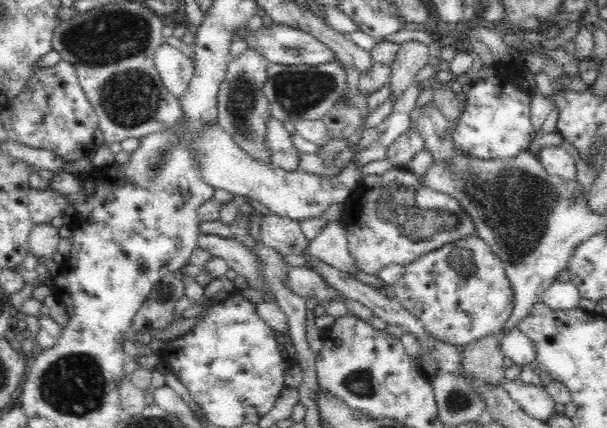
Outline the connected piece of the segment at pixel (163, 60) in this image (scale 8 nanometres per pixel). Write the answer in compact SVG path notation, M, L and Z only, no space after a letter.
M161 44L154 53L154 66L167 91L178 100L187 93L194 71L193 62L179 49Z

